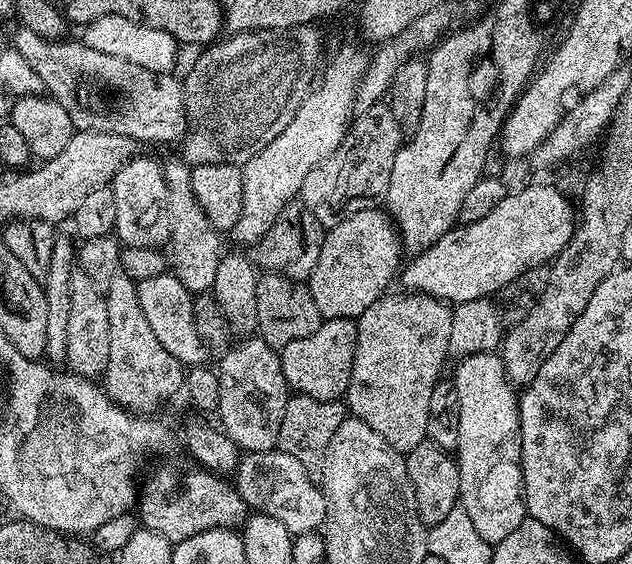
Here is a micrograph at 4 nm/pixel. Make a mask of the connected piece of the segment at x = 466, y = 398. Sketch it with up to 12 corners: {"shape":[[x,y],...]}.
{"shape":[[498,352],[453,376],[459,505],[493,547],[527,517]]}

